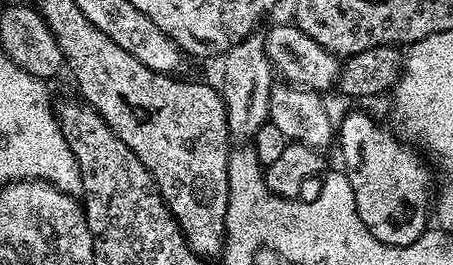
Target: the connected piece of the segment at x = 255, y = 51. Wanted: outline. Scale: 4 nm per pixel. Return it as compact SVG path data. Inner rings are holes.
M259 33L247 35L242 42L222 56L220 95L226 105L227 129L232 138L252 140L256 131L270 118L273 71L267 59L266 38Z

